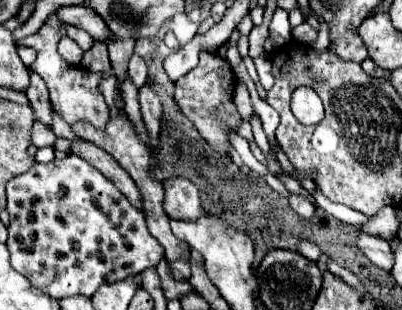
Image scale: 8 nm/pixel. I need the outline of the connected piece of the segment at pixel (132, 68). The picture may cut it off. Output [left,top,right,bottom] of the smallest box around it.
[128,54,148,89]

